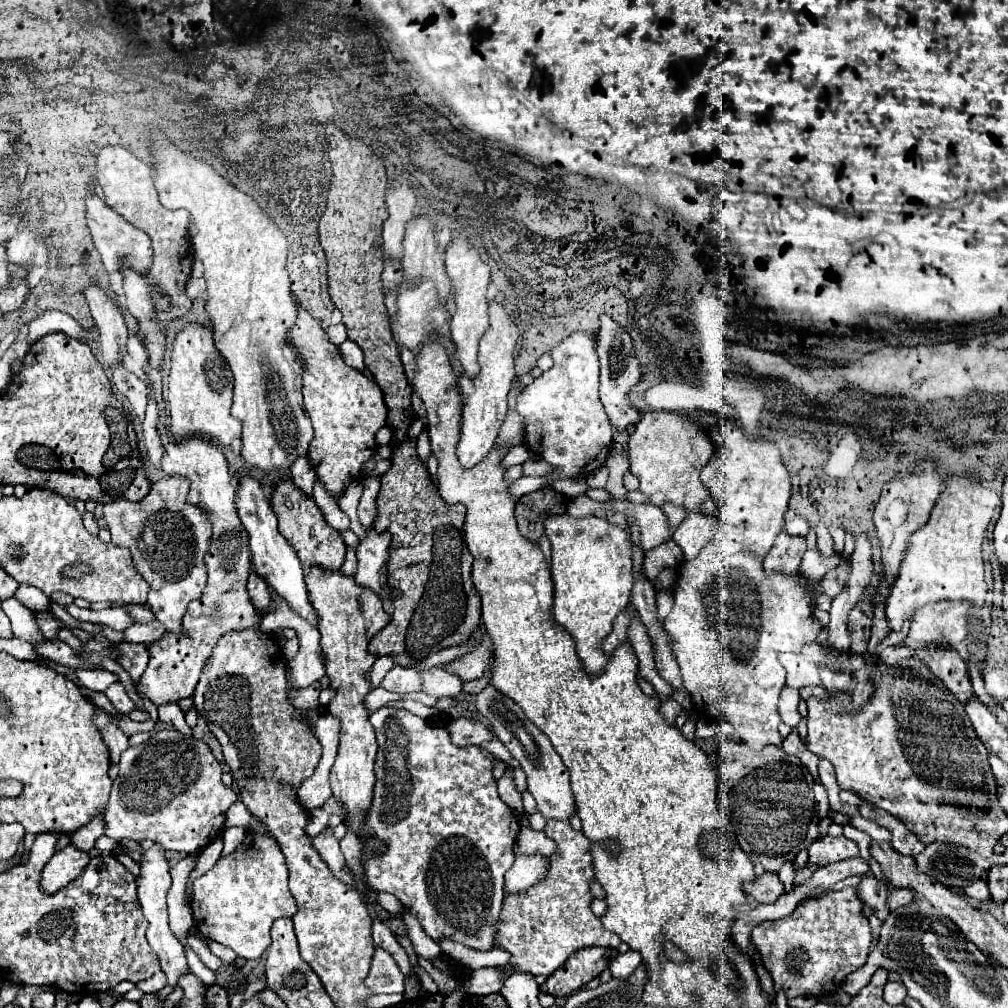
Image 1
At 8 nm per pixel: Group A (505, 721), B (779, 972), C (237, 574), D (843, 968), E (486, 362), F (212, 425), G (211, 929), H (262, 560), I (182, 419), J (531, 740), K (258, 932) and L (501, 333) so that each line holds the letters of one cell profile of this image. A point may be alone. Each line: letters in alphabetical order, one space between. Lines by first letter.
A J
B D
C
E L
F I
G K
H

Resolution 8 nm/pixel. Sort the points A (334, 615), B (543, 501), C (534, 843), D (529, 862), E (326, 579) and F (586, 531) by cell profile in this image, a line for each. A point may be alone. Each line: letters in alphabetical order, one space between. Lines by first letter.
A E
B
C
D
F

